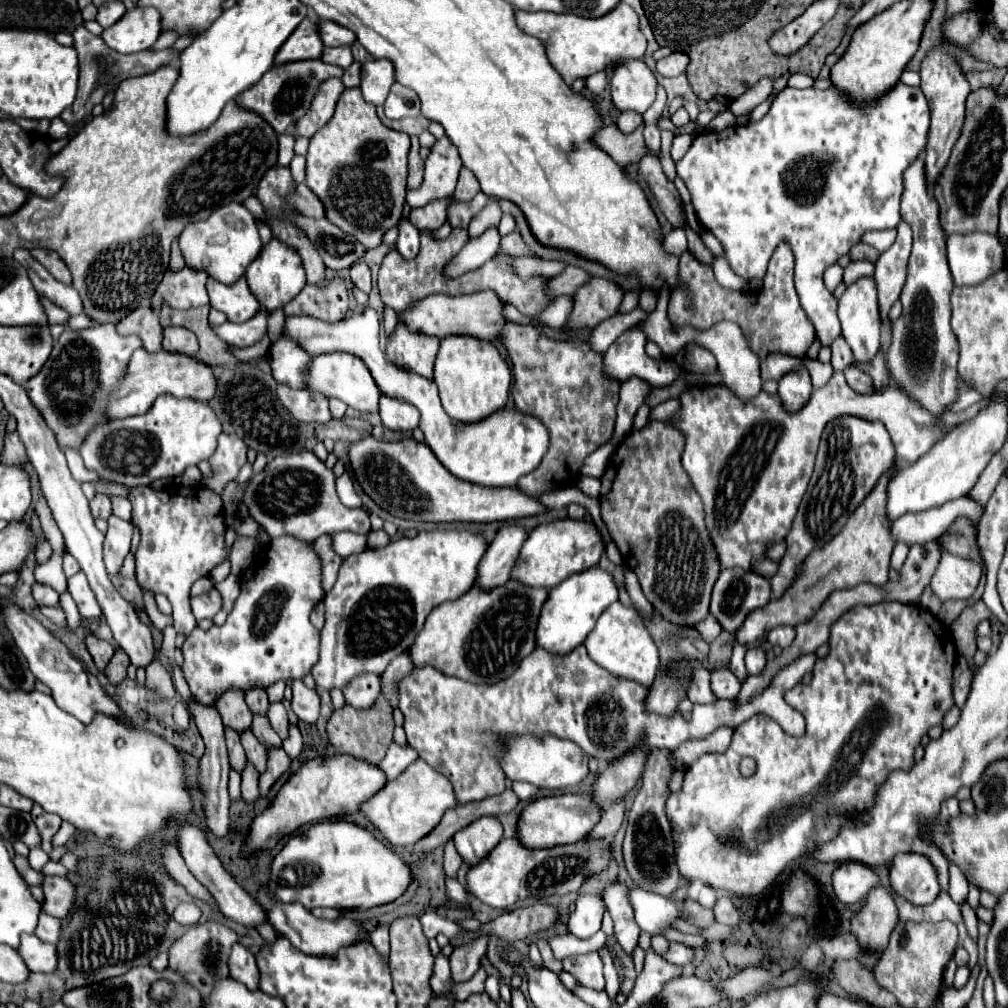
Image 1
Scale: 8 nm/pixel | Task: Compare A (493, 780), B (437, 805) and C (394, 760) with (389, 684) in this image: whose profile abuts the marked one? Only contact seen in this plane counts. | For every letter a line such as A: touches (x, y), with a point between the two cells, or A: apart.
A: touches (397, 687)
B: apart
C: apart

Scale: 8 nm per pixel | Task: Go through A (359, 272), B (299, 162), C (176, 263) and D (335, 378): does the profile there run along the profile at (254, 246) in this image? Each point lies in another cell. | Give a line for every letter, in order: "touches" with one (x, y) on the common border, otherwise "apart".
A: apart
B: apart
C: touches (181, 253)
D: apart

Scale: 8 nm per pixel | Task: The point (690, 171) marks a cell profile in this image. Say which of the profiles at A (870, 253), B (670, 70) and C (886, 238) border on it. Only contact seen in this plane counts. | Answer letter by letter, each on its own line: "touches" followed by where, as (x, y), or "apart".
A: touches (853, 245)
B: apart
C: touches (876, 229)

